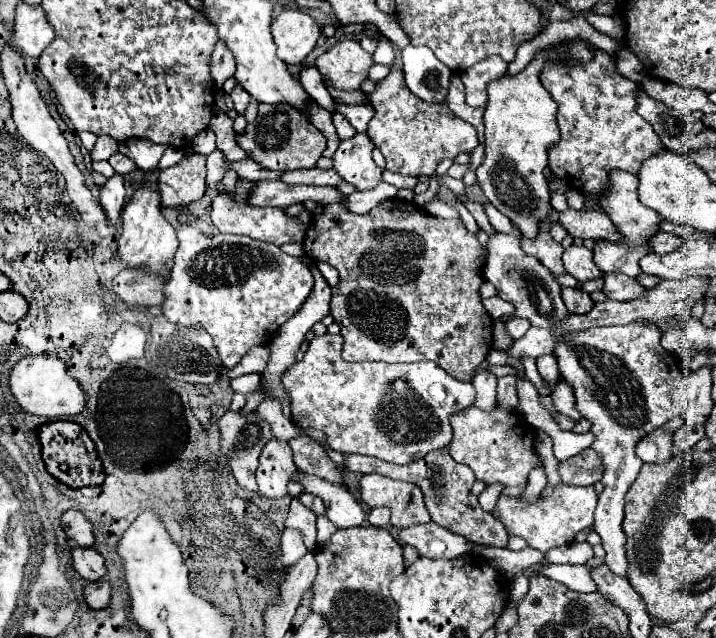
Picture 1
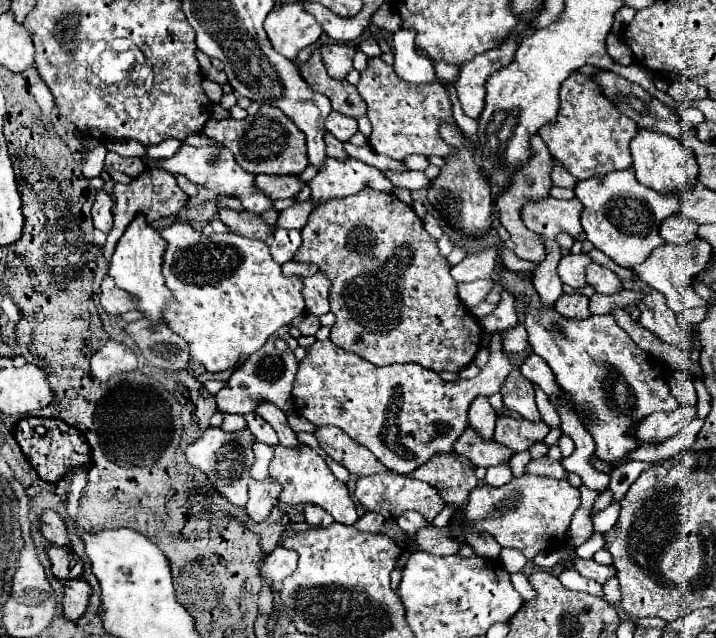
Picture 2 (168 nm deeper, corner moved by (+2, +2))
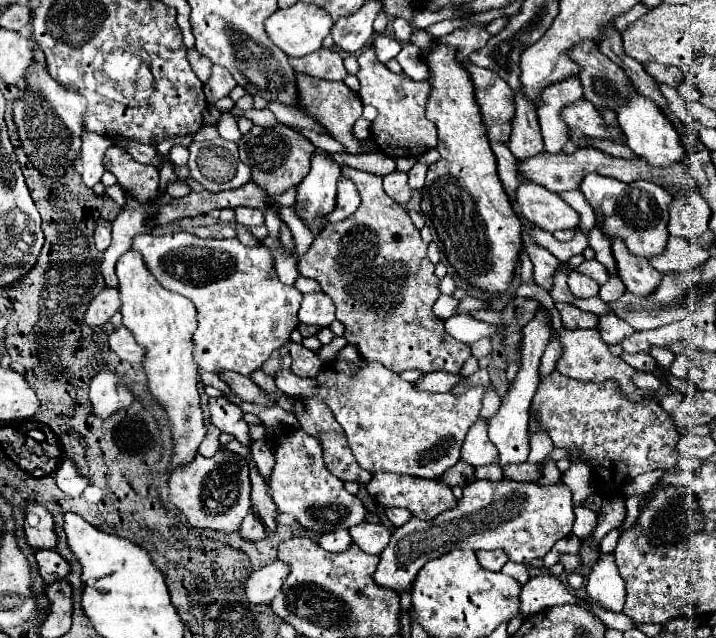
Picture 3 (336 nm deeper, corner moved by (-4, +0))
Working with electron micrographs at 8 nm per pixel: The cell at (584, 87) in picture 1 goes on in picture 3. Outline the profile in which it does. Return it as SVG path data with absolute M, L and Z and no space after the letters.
M584 98L578 100L576 104L570 104L570 108L564 108L564 122L570 128L570 138L576 140L580 148L586 146L582 134L592 138L608 138L608 140L616 140L616 136L620 136L620 130L612 128L612 132L608 132L608 128L600 124L600 114L596 112L594 104Z

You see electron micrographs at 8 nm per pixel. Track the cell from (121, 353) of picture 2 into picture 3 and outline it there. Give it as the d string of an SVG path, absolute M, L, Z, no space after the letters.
M108 366L102 368L90 382L90 404L94 416L100 420L108 420L118 410L130 406L134 396L126 388L124 380L118 378Z

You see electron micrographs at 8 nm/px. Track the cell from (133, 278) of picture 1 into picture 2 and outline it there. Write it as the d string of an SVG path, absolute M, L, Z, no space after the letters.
M106 276L102 280L102 298L100 298L100 304L102 308L108 312L108 314L124 314L128 310L134 310L136 308L136 298L132 298L132 294L128 294L126 290L118 288L114 284L114 278Z

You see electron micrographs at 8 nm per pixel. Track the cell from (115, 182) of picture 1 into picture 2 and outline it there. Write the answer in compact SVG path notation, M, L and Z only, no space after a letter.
M100 190L98 198L92 206L92 220L94 220L94 226L102 232L108 232L112 228L112 220L114 220L112 206L114 206L112 196L106 190Z

